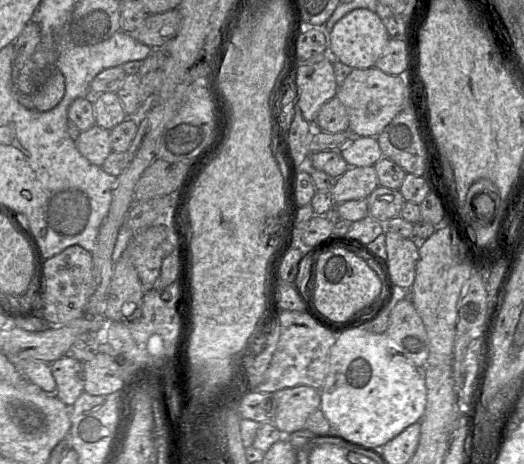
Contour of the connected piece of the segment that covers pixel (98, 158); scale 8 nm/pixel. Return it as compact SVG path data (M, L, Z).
M96 124L85 131L81 131L75 143L81 155L97 166L103 165L106 158L113 151L110 130Z

